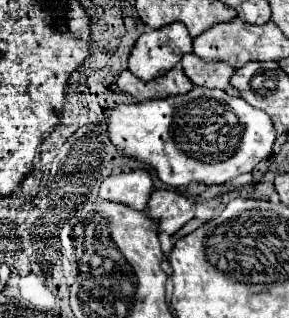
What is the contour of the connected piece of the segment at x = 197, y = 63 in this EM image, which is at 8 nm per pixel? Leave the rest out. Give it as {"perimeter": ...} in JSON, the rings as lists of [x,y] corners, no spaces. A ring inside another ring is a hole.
{"perimeter":[[[187,53],[187,57],[183,57],[181,65],[183,65],[185,75],[193,81],[193,85],[223,89],[235,97],[239,95],[239,91],[229,83],[235,69],[231,65],[227,65],[227,61],[203,61],[195,53]]]}

